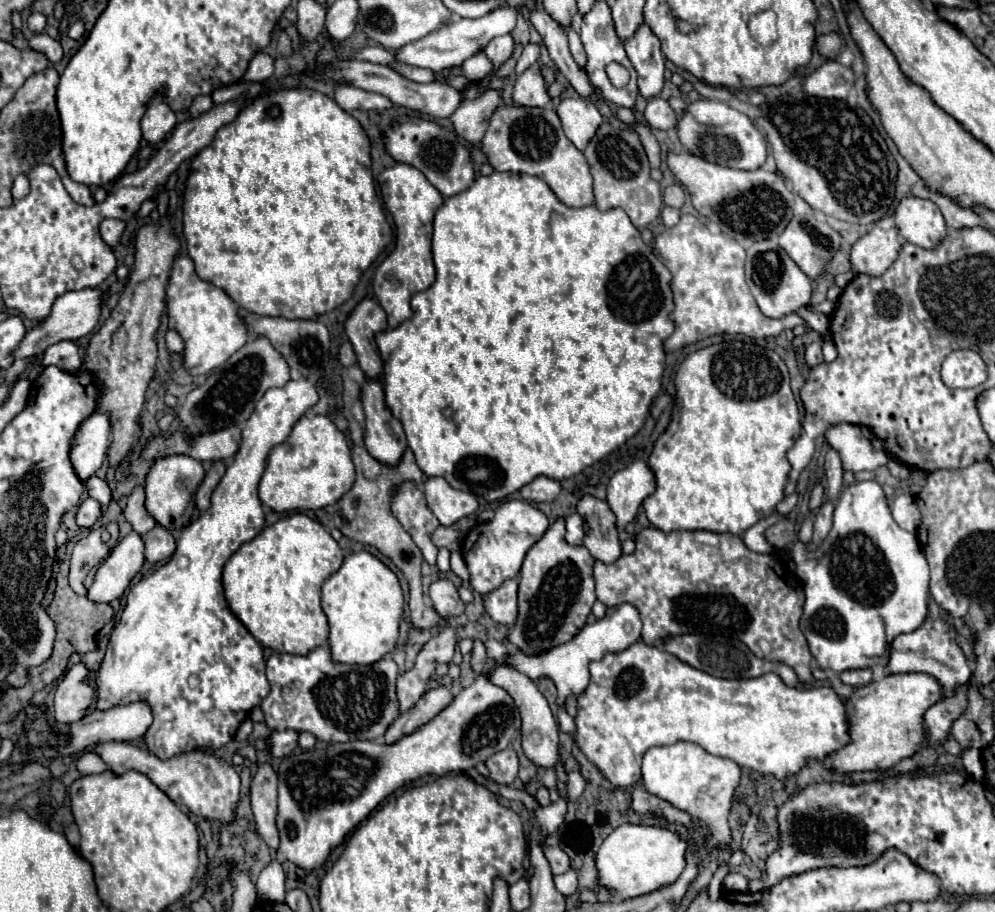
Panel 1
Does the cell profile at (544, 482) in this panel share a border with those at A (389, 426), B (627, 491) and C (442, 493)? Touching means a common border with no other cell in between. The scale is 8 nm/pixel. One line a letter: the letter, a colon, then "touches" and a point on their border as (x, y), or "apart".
A: apart
B: apart
C: apart

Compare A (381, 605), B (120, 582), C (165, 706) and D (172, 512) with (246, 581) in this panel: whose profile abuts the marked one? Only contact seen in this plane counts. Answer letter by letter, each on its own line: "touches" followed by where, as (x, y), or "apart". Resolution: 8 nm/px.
A: touches (320, 599)
B: apart
C: touches (225, 596)
D: apart

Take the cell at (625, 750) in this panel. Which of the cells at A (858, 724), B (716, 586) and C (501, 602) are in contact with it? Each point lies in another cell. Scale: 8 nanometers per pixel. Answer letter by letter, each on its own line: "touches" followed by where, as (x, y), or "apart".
A: touches (847, 732)
B: touches (650, 645)
C: apart

